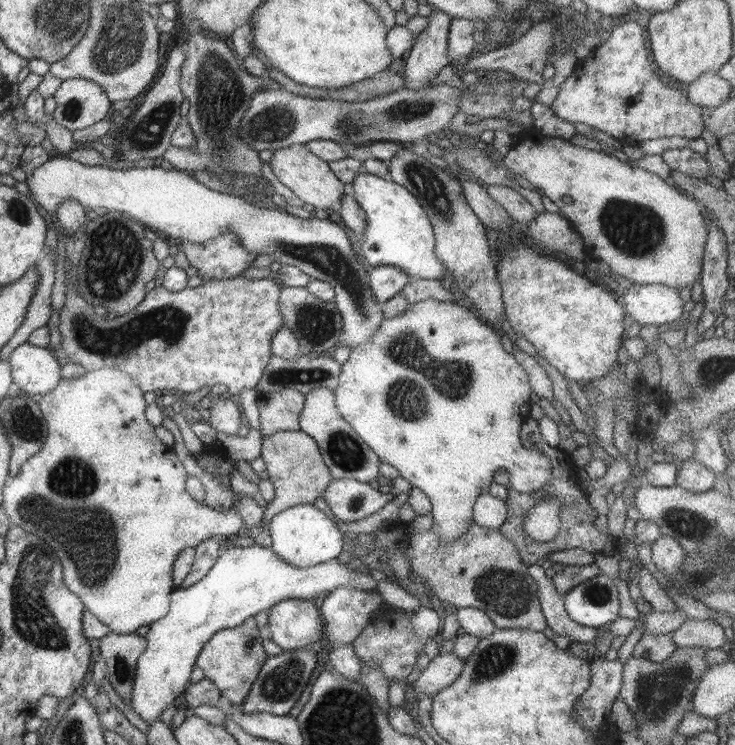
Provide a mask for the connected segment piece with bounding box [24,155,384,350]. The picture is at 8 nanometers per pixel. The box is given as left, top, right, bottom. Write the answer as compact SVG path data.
M56 156L47 159L41 166L37 166L29 176L25 176L27 188L33 198L45 209L47 214L56 214L57 205L65 199L73 199L82 207L106 208L108 211L117 211L125 214L131 219L139 221L146 229L165 233L173 239L189 241L193 244L212 240L219 234L232 232L239 243L255 256L267 254L271 255L271 260L279 262L281 265L291 265L297 267L308 277L315 280L322 280L333 288L334 296L332 298L341 317L341 332L343 338L341 343L349 346L349 349L357 347L361 342L369 339L379 323L383 321L381 314L381 304L369 290L369 269L362 266L357 256L351 248L353 243L349 242L345 232L335 223L329 222L329 219L297 218L285 211L268 209L264 206L253 206L247 204L241 198L211 190L179 170L164 170L160 166L151 166L146 168L128 168L127 169L109 169L103 165L83 166L79 162L71 160L68 156Z

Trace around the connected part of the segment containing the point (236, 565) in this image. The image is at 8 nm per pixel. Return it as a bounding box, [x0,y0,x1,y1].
[130,545,376,724]

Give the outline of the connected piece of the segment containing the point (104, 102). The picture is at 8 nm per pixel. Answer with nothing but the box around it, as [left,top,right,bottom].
[51,78,109,130]

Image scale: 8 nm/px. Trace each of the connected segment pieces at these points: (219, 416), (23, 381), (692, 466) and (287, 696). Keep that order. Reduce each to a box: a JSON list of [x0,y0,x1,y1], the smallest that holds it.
[[205,396,241,436],[7,342,60,395],[675,459,719,493],[238,647,317,716]]

